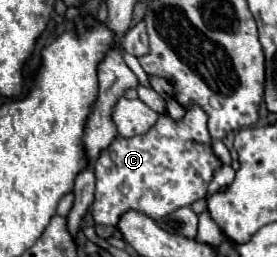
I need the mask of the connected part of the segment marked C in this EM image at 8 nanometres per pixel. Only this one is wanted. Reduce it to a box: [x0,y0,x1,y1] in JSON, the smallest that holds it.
[90,105,222,227]

